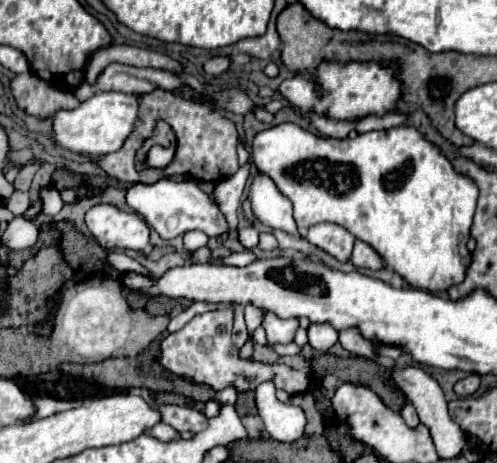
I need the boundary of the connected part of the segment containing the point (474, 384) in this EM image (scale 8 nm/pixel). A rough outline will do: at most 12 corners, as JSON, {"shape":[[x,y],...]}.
{"shape":[[468,375],[454,385],[456,395],[472,395],[480,375]]}

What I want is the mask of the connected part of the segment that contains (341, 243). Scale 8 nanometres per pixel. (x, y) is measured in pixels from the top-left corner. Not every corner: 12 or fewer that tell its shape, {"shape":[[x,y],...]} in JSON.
{"shape":[[342,225],[308,229],[312,245],[348,261],[356,237]]}

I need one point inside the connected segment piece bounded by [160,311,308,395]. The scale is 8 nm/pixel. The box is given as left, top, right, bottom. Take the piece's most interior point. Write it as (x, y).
(201, 350)

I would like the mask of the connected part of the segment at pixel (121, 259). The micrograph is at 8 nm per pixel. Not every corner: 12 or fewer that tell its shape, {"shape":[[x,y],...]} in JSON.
{"shape":[[108,253],[118,271],[134,271],[156,279],[146,267],[124,253]]}

